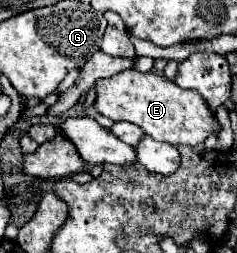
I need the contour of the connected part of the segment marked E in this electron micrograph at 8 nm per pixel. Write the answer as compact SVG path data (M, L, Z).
M128 69L114 77L100 79L96 83L94 107L100 115L112 121L134 123L152 139L166 141L170 145L196 147L198 143L204 143L210 133L216 133L220 129L216 117L210 113L204 99L196 95L196 91L180 89L174 81L162 75L140 73L136 69Z

